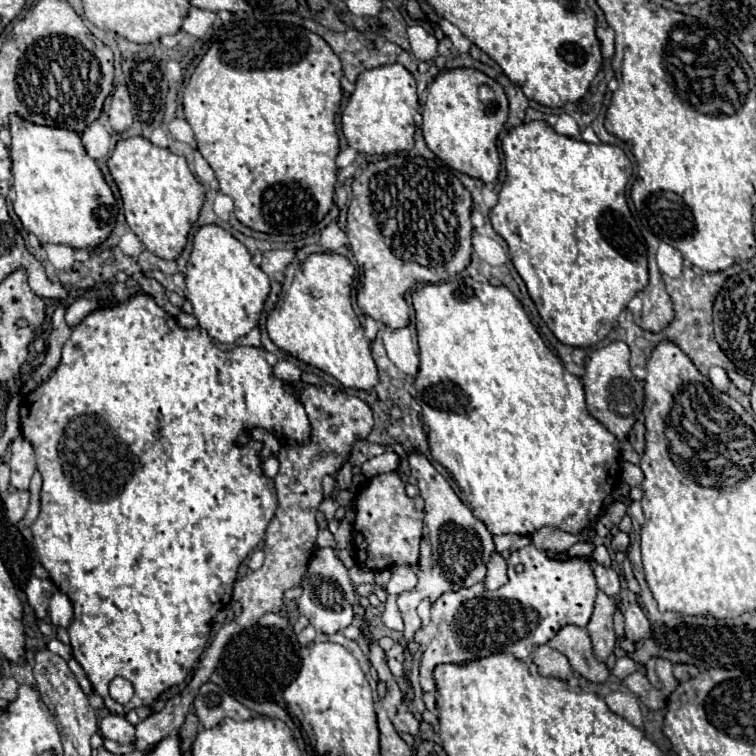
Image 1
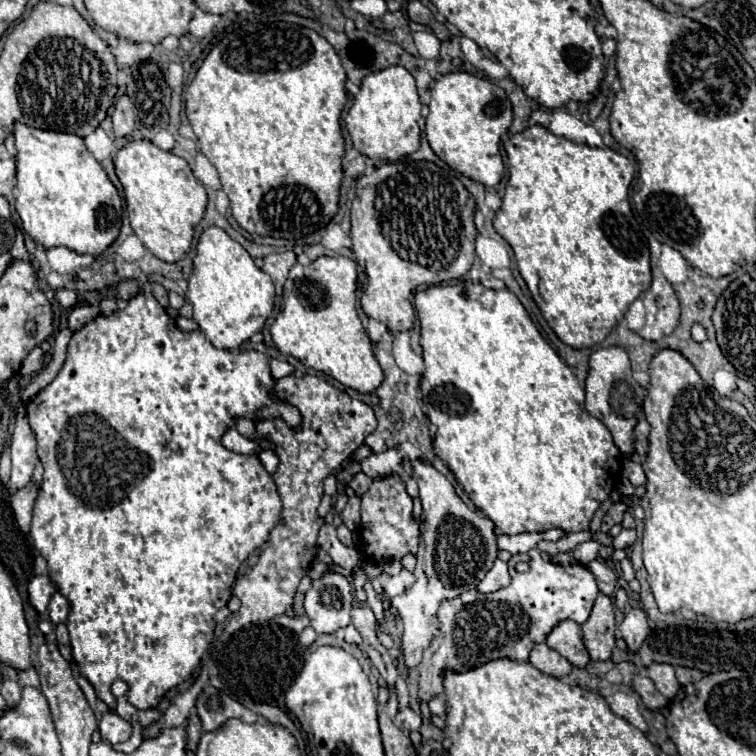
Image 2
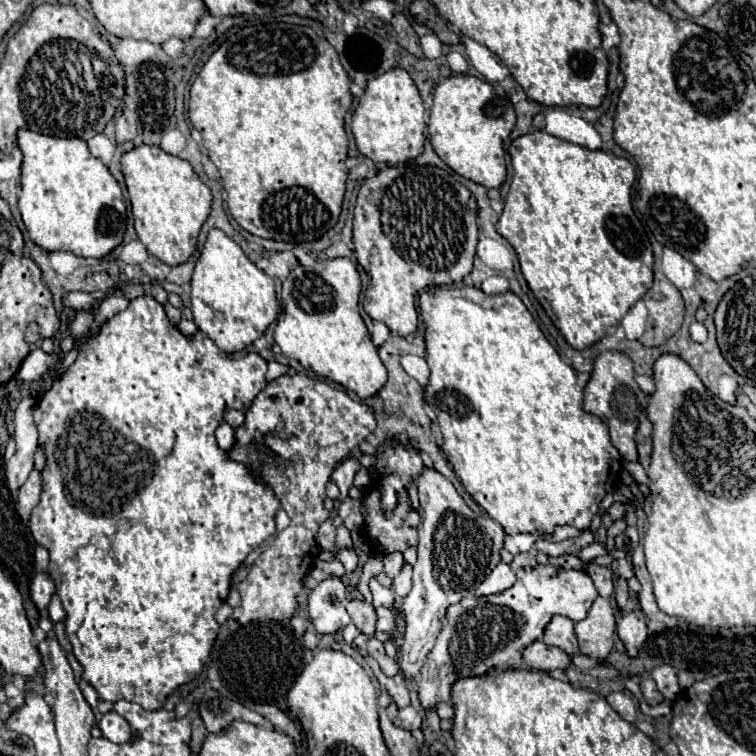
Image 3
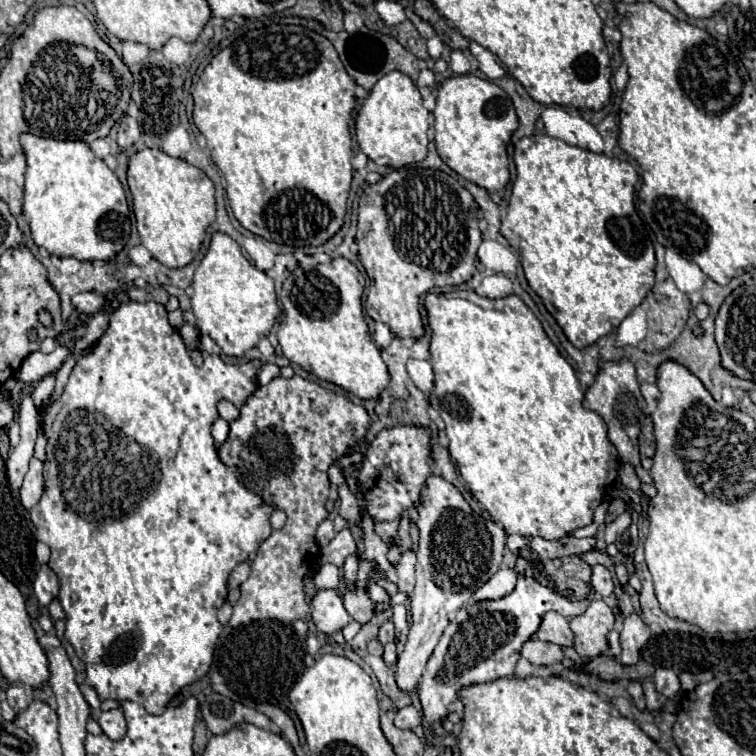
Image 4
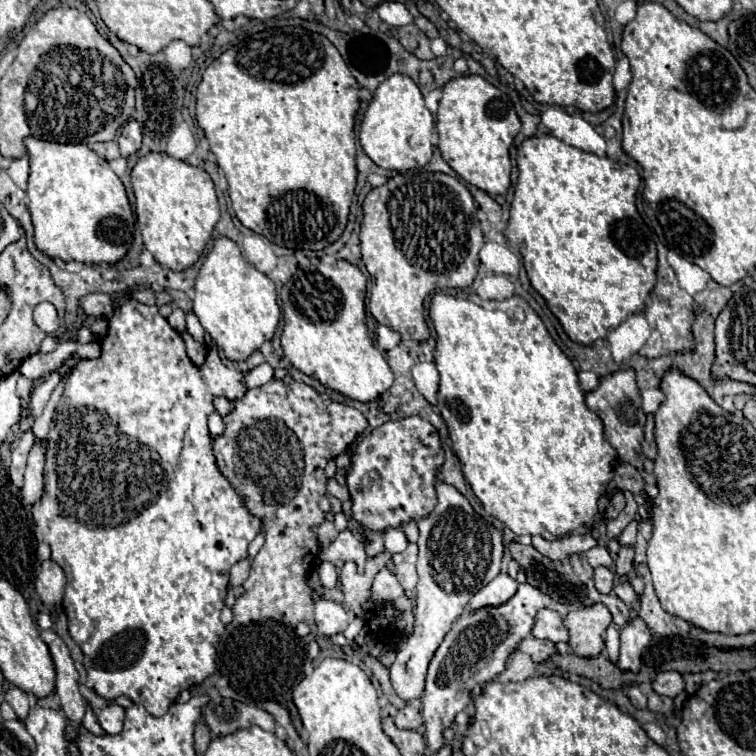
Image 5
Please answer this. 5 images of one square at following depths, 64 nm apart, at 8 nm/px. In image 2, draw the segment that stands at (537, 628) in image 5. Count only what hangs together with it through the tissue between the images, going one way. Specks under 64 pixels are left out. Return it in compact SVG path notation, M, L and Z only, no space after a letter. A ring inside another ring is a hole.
M572 620L560 622L550 632L546 644L550 648L554 648L558 654L562 654L576 668L586 668L592 662L592 658L588 654L588 648L584 644L582 628L576 622L572 622Z

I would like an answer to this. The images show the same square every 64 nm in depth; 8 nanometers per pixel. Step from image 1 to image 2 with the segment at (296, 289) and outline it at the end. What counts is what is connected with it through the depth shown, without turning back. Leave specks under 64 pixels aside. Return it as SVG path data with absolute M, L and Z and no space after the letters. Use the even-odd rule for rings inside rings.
M320 256L308 266L292 267L289 271L288 284L290 288L284 288L284 294L282 294L280 314L270 326L270 334L272 334L276 348L282 354L290 354L298 358L304 366L320 370L332 376L334 380L338 380L340 384L354 388L356 392L362 392L362 394L374 392L384 380L384 376L382 376L380 364L374 358L372 342L354 308L356 304L356 262L346 256Z

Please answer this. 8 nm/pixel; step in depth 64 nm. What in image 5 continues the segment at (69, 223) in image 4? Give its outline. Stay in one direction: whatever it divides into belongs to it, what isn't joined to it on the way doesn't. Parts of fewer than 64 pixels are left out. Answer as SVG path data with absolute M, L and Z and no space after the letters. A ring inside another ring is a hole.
M28 136L24 138L24 146L30 156L26 194L36 248L64 262L118 262L132 244L134 218L124 184L108 162L86 144L56 144Z

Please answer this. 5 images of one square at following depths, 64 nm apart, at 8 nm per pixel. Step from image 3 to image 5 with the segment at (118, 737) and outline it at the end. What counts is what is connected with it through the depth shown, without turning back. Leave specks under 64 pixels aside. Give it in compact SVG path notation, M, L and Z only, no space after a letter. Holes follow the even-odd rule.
M106 706L100 712L98 722L106 734L110 734L110 736L120 734L124 728L124 708L122 706Z

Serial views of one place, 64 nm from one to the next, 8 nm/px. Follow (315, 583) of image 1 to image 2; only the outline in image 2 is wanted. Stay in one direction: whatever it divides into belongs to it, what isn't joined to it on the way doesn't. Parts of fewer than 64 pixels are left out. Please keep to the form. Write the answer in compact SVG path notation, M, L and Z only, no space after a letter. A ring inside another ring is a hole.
M318 550L316 562L328 566L328 572L312 580L312 588L304 596L304 610L318 634L334 634L350 624L354 588L350 580L332 570L334 560L326 550Z

